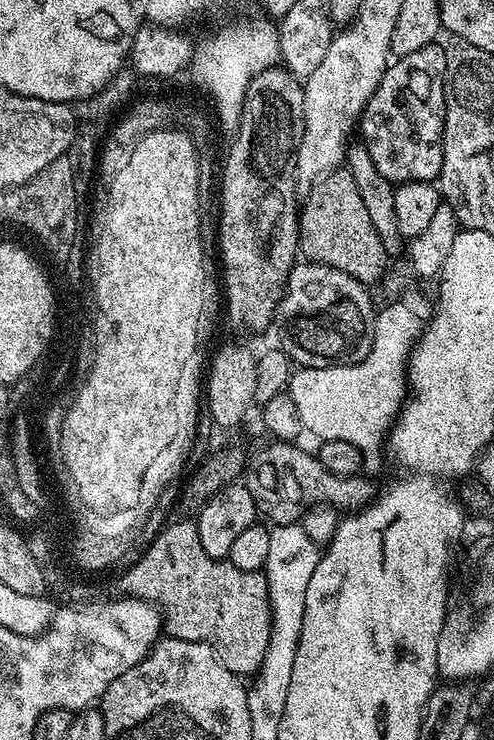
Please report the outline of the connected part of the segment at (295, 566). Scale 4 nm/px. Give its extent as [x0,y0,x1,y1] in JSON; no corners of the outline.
[259,523,322,720]

